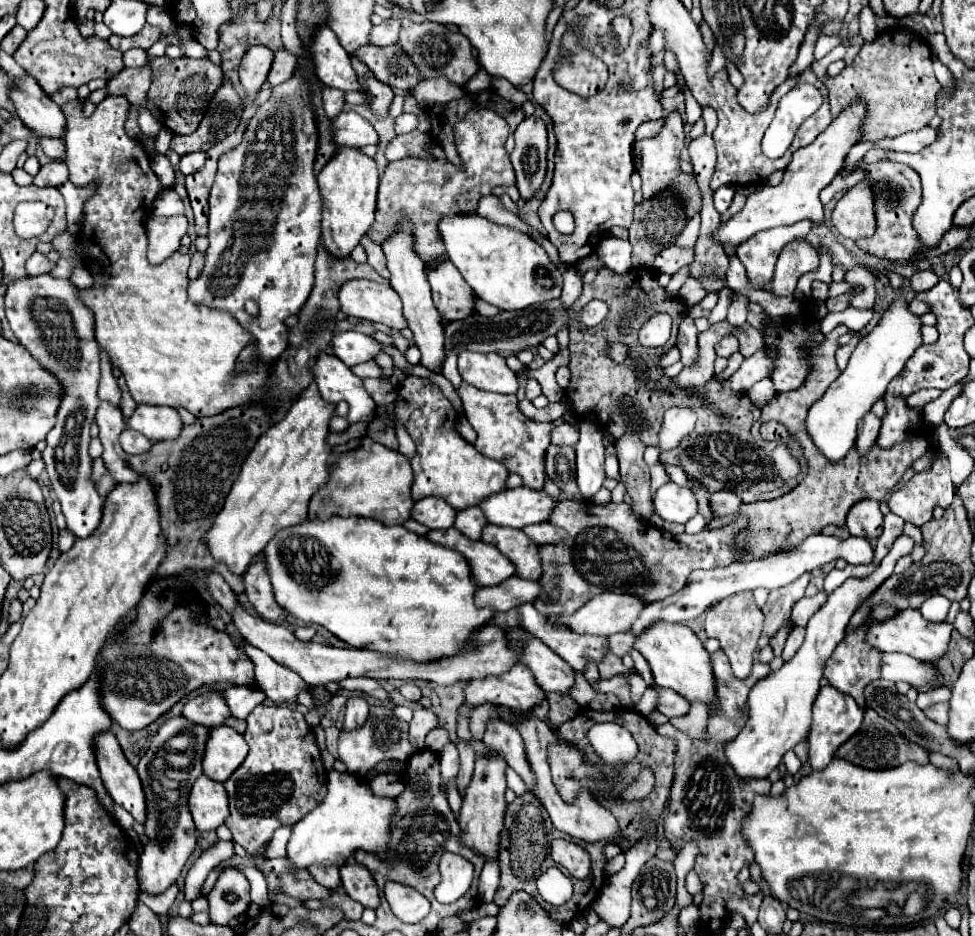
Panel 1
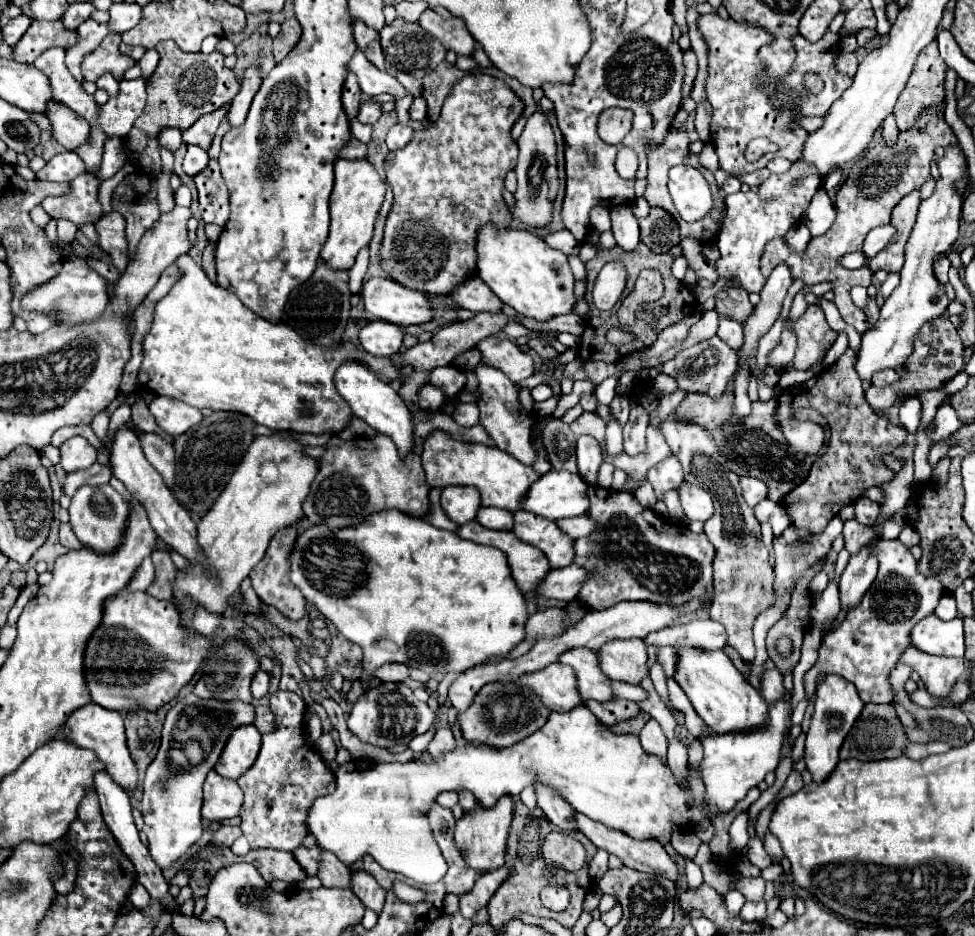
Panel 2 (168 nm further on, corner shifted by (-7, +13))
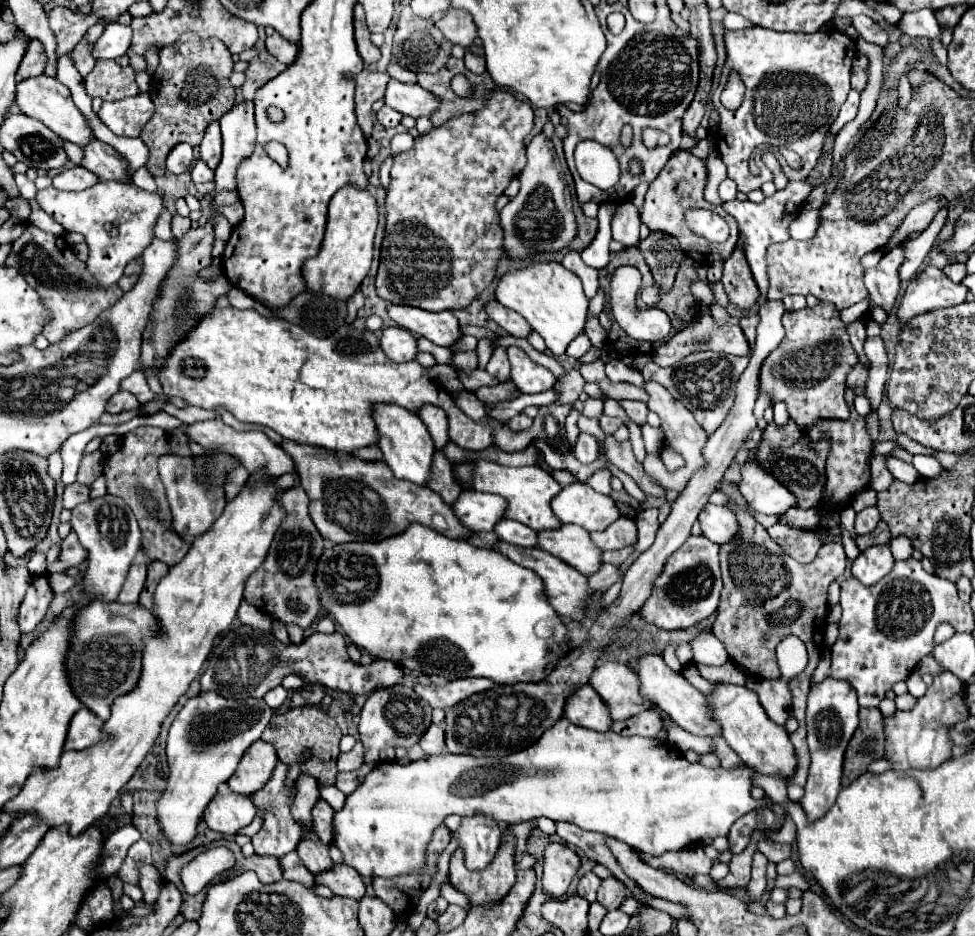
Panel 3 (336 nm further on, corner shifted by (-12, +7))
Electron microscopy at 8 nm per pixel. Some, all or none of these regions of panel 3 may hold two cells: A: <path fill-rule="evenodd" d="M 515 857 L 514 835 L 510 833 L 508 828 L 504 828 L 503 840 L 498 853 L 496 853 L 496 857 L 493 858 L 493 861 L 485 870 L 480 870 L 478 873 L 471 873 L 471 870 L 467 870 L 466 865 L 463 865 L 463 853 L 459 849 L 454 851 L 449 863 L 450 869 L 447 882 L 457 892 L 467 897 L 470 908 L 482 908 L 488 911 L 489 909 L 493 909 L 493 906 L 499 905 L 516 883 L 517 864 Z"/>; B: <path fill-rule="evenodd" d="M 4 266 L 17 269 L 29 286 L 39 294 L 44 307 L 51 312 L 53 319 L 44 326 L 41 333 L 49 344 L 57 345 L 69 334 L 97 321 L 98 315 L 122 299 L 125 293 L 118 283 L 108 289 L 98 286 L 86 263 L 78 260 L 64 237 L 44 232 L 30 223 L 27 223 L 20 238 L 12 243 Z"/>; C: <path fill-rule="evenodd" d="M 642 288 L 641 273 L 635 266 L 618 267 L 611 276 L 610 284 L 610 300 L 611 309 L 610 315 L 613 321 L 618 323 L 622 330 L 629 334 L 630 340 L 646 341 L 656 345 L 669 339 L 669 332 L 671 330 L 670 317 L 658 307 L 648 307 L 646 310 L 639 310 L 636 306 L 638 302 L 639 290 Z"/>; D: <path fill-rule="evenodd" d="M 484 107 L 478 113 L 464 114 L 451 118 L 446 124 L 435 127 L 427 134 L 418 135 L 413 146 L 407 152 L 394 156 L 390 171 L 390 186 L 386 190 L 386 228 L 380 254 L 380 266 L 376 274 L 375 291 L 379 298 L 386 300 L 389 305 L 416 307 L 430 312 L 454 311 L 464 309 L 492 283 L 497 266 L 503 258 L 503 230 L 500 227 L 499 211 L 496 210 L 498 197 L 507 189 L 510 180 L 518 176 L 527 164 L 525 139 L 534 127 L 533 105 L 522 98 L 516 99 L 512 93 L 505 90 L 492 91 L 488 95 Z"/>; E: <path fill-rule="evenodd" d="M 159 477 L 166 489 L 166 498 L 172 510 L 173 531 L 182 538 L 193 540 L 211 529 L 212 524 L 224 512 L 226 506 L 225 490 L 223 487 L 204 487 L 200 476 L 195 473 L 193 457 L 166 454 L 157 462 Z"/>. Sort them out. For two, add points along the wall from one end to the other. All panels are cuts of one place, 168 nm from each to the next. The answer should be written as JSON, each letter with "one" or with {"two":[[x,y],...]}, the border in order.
{"A":"one","B":"one","C":"one","D":"one","E":"one"}

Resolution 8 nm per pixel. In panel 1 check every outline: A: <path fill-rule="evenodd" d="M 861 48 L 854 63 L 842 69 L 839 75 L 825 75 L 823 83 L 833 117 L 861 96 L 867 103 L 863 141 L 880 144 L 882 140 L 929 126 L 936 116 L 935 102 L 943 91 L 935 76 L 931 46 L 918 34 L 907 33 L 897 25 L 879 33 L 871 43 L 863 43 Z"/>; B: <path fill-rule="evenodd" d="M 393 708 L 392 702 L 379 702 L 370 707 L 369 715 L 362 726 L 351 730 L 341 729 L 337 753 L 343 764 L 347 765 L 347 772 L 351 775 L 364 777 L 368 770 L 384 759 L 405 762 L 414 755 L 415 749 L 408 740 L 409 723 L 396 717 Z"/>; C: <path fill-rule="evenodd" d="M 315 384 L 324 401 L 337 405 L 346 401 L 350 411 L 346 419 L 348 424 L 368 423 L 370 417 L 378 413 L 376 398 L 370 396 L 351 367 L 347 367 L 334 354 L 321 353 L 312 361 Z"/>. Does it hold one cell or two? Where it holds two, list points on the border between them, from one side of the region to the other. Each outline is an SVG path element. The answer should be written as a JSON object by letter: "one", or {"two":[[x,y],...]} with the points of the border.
{"A":"one","B":"one","C":"one"}

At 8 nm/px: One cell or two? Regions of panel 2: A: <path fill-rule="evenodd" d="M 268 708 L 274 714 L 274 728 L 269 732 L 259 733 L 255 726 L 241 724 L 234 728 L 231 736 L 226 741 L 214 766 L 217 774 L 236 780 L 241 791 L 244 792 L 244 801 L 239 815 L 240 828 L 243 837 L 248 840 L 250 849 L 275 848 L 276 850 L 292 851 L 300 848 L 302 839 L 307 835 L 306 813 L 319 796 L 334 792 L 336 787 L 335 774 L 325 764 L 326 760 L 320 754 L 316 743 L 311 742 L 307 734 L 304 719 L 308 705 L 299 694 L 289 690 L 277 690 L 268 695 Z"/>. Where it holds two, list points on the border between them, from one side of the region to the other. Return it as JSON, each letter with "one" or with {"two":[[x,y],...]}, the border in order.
{"A":{"two":[[262,733],[256,757],[249,767],[235,779]]}}

